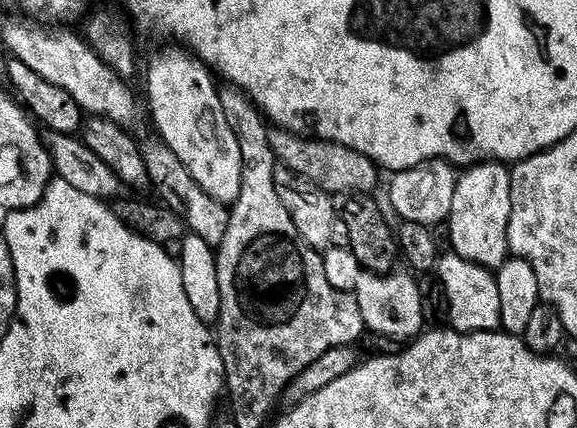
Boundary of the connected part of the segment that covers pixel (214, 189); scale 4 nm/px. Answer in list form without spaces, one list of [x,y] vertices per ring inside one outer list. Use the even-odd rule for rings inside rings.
[[[182,53],[159,54],[147,70],[147,102],[151,105],[151,118],[159,129],[158,137],[175,153],[177,160],[189,168],[193,180],[197,180],[197,184],[201,184],[201,188],[205,188],[213,200],[230,208],[241,194],[241,144],[237,144],[237,136],[233,136],[233,128],[229,128],[229,120],[225,120],[219,99],[220,87],[215,86],[212,71],[190,53]]]

